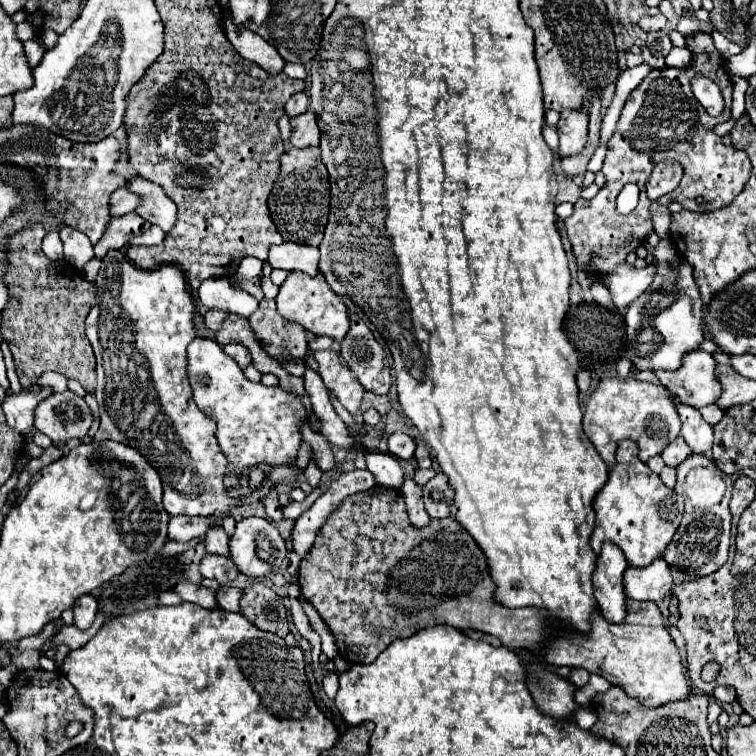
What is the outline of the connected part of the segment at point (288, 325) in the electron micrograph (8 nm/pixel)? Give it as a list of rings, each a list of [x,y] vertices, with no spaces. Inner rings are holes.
[[[275,299],[259,301],[259,309],[251,315],[251,329],[257,333],[265,351],[277,361],[283,359],[283,353],[297,359],[307,355],[307,331],[299,323],[279,317]]]

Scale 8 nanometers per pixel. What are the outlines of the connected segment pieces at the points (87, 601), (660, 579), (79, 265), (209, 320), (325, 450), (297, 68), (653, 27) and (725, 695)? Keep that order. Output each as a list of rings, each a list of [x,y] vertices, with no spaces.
[[[93,595],[79,597],[79,601],[73,607],[73,613],[75,613],[75,625],[79,629],[87,629],[93,623],[95,613],[97,613],[97,601],[95,601],[95,597]]]
[[[655,559],[649,567],[643,569],[629,567],[623,575],[623,581],[629,599],[653,603],[665,599],[673,587],[671,567],[663,559]]]
[[[67,225],[59,231],[59,235],[63,241],[63,249],[65,249],[65,261],[81,271],[85,267],[85,263],[89,263],[95,257],[89,237]]]
[[[207,311],[205,313],[205,325],[211,329],[211,331],[217,331],[221,327],[221,321],[227,317],[227,313],[223,311]]]
[[[303,421],[301,425],[301,439],[311,445],[315,461],[321,471],[331,471],[335,467],[335,455],[331,451],[331,445],[319,433],[315,433],[307,421]]]
[[[285,61],[283,71],[285,71],[289,77],[293,77],[293,79],[305,79],[305,77],[307,77],[307,75],[305,75],[305,67],[303,67],[303,65],[299,65],[299,63]]]
[[[645,15],[645,17],[641,17],[639,19],[639,25],[641,25],[641,29],[643,31],[661,31],[663,27],[665,27],[665,23],[667,23],[667,17],[665,15],[655,15],[655,17],[651,17],[651,15]]]
[[[715,687],[713,695],[715,695],[715,699],[721,701],[721,703],[733,703],[733,701],[737,699],[735,689],[731,689],[731,687]]]

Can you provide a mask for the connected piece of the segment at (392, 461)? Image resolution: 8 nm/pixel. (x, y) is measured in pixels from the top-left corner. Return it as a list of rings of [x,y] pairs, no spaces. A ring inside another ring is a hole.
[[[361,449],[365,461],[367,461],[367,469],[375,475],[375,483],[381,487],[389,487],[389,489],[399,489],[403,483],[403,469],[399,465],[399,461],[395,457],[391,457],[389,453],[373,453],[367,449]]]

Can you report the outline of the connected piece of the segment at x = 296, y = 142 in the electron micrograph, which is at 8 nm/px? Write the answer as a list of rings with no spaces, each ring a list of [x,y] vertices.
[[[307,111],[303,115],[297,115],[295,119],[291,119],[291,127],[293,127],[293,137],[291,137],[291,145],[293,147],[311,147],[311,145],[319,145],[319,125],[317,125],[317,117],[313,111]]]

